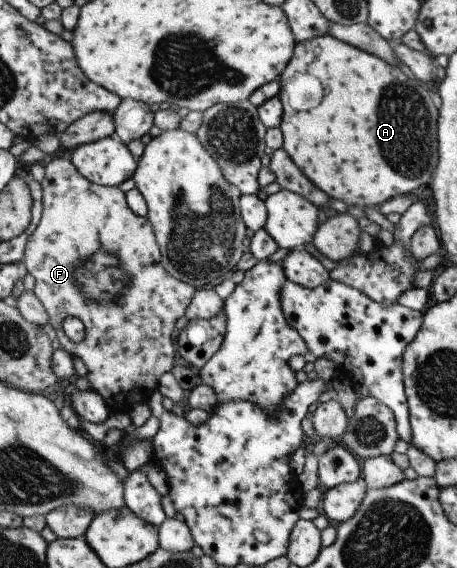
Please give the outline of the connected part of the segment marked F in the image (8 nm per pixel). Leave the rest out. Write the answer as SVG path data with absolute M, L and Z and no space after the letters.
M54 159L47 164L46 176L41 185L43 186L43 217L34 234L29 238L24 263L28 267L29 274L35 279L34 292L47 308L51 316L51 326L56 330L59 342L66 345L68 351L84 362L88 370L86 378L106 402L118 400L118 396L122 398L124 396L122 392L152 392L148 384L158 384L156 378L172 372L175 367L176 348L174 348L172 332L176 328L176 322L187 313L187 308L191 305L197 288L169 274L167 267L162 264L163 251L157 241L153 224L149 222L148 217L140 216L132 210L128 204L127 192L124 192L122 188L93 183L76 168L71 160L66 159Z

